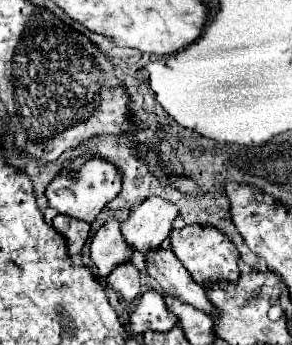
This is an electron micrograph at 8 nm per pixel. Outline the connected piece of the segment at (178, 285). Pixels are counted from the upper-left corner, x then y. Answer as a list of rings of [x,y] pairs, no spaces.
[[[157,249],[147,253],[147,273],[161,285],[165,295],[185,301],[217,319],[217,309],[213,309],[205,289],[189,277],[189,271],[181,265],[181,261],[177,261],[173,251]]]

